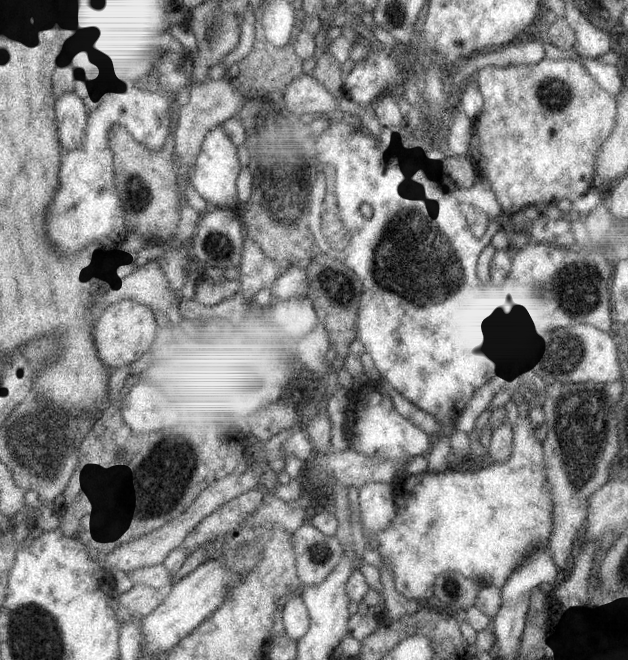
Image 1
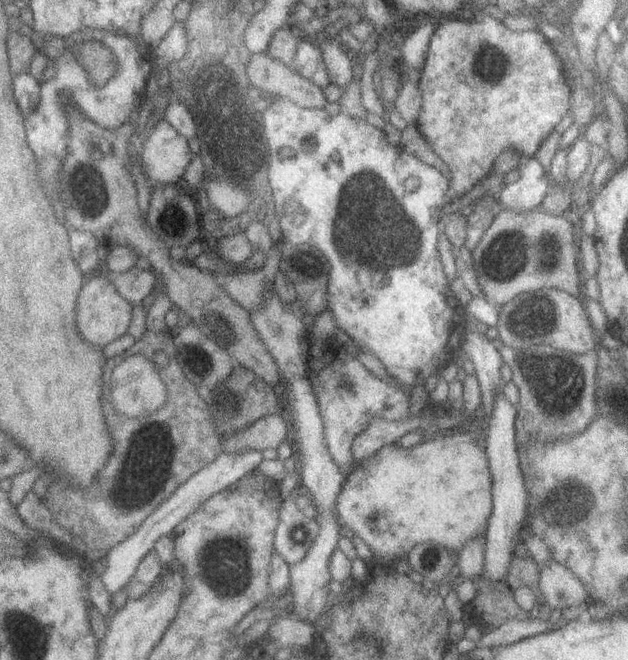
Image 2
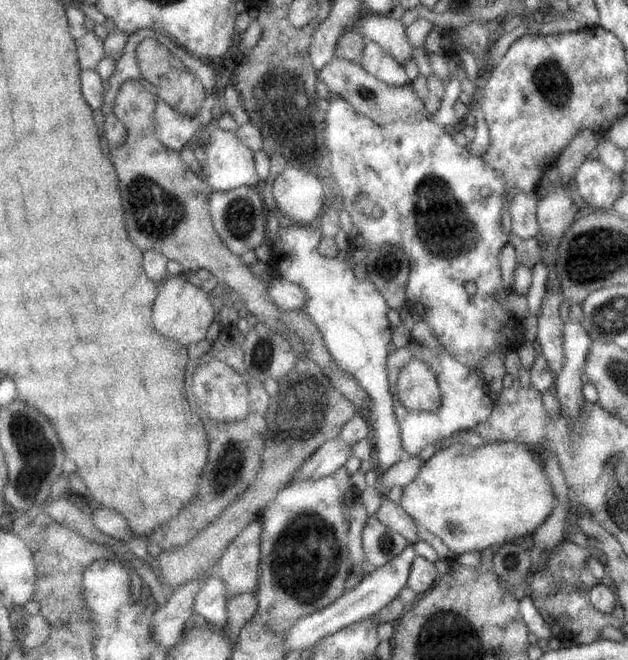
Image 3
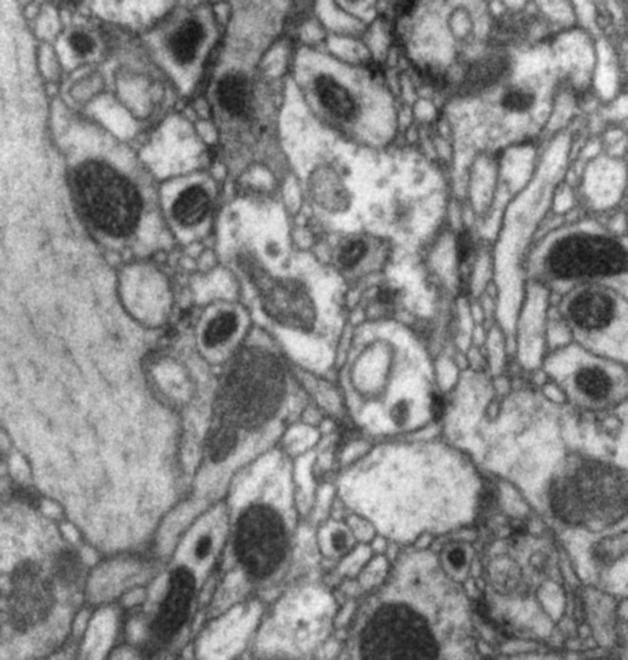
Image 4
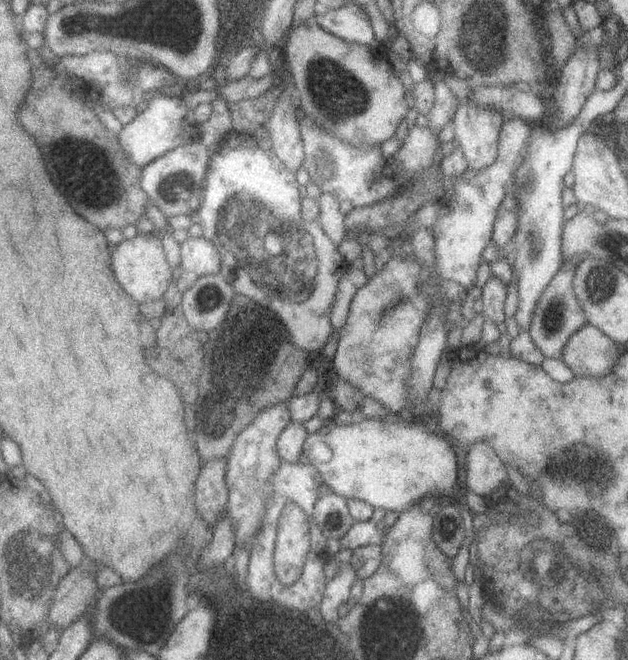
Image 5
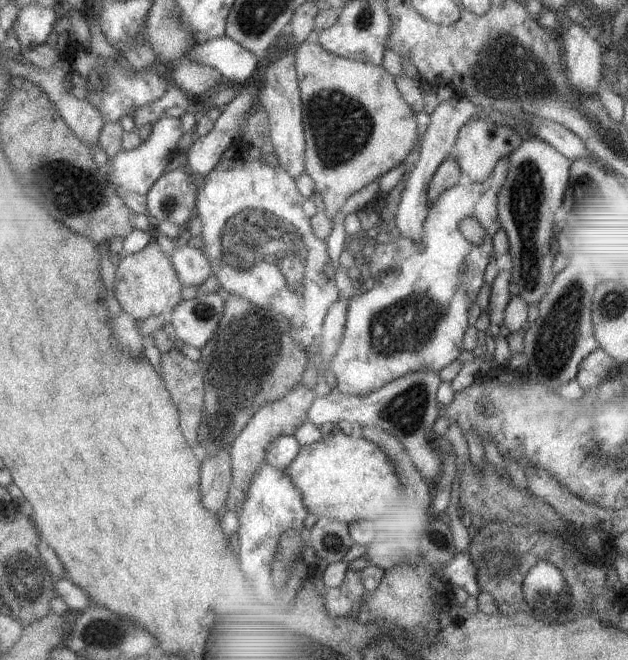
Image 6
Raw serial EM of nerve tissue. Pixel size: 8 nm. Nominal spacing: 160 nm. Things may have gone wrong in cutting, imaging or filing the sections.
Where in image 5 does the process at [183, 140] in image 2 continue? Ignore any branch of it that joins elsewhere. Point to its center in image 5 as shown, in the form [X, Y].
[167, 124]

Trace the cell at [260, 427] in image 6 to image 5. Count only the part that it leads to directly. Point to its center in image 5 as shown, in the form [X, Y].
[255, 458]

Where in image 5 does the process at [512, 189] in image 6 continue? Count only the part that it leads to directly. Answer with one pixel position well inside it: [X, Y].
[538, 180]

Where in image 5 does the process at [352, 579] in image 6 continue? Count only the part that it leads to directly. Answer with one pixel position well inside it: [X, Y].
[337, 591]

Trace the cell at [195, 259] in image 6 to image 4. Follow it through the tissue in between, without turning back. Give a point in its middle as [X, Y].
[221, 284]

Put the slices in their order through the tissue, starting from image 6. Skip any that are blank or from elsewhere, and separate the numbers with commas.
6, 5, 4, 3, 2, 1

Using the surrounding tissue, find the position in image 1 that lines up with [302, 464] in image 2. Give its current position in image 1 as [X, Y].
[323, 483]

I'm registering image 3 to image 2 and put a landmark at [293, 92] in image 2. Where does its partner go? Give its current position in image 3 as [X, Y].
[369, 99]

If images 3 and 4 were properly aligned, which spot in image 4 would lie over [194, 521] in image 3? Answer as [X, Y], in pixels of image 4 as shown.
[152, 512]

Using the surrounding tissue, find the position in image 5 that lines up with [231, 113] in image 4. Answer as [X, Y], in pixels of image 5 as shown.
[229, 93]

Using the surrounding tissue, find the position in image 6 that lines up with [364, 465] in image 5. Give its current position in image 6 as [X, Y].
[365, 486]

